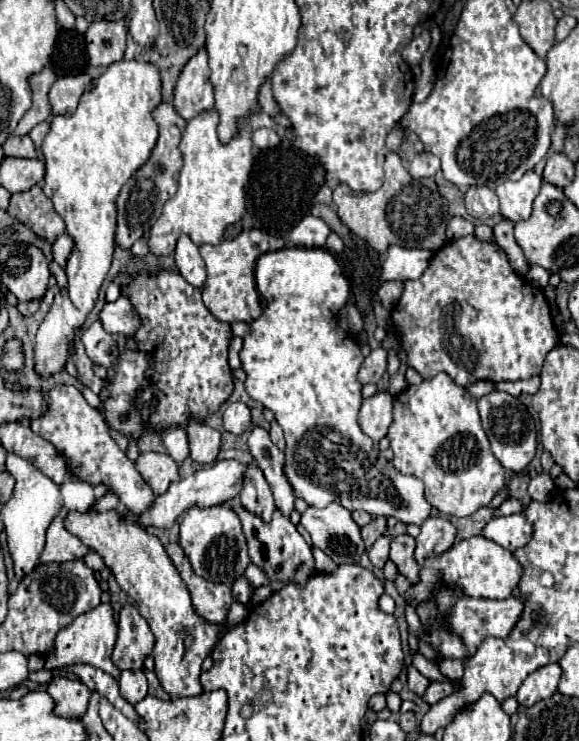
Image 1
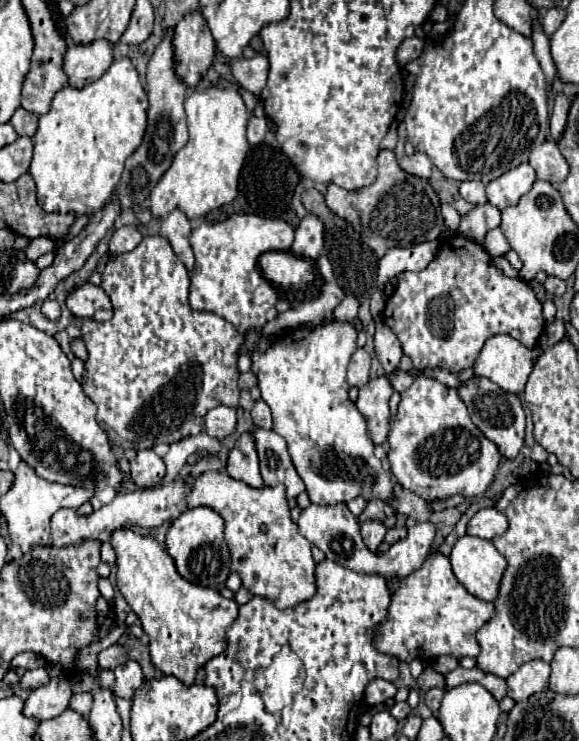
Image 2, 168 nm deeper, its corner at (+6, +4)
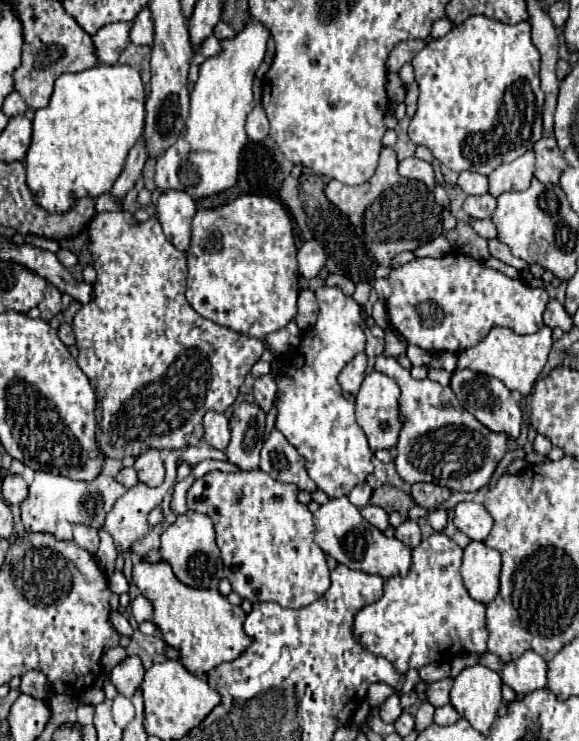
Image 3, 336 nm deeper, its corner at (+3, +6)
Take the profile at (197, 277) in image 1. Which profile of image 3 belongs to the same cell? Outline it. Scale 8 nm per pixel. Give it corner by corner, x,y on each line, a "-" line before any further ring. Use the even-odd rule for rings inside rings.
184,191
162,193
156,205
156,215
172,245
186,253
190,249
190,225
196,215
194,199

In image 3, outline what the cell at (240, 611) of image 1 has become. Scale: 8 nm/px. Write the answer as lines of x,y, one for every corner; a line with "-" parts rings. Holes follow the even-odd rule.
138,561
132,569
132,581
140,595
144,595
154,605
152,623
162,633
162,641
168,647
178,649
180,663
192,675
208,673
220,663
236,659
250,645
250,639
242,629
246,619
242,607
232,605
216,589
192,589
184,585
172,573
172,567
166,561

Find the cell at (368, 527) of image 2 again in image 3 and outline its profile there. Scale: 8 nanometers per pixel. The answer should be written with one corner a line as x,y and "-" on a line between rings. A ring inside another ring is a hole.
366,505
366,507
360,509
360,513
362,513
362,517
364,517
370,525
374,525
374,527
380,529
380,531
384,531
384,529
388,527
388,515
386,515
384,509
380,509
380,507
372,507
372,505

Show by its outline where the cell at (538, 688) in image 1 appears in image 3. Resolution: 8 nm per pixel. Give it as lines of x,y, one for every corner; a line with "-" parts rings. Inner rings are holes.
526,651
520,659
510,661
502,669
502,681
516,691
518,697
546,687
546,661
534,651
-
506,675
506,677
504,677

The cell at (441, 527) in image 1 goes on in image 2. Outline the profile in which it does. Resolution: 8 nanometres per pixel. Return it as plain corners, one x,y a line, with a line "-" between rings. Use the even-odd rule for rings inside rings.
345,503
333,505
333,507
323,507
323,505
311,505
307,509
303,509
299,521
297,521
301,535
307,537
309,543
317,545
327,559
335,561
337,565
343,565
355,573
377,573
385,579
393,579
393,577
407,577
413,571
417,571
421,567
421,563
425,561
427,553
431,551
431,543
435,537
435,527
431,523
417,523
415,527
409,529
409,535
397,543
393,543
389,547
387,553
375,553
371,549
367,549
367,545
363,543
361,535
359,535
359,521
357,517
347,509

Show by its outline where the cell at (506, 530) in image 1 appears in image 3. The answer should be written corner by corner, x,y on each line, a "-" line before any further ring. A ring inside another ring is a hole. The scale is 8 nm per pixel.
466,501
466,503
456,505
454,525
462,533
466,533
470,539
484,541
492,529
492,525
494,525
494,519
484,505
474,503
474,501

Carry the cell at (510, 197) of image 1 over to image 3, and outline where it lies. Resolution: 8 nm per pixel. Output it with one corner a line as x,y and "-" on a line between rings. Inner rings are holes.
526,151
522,157
512,163
504,163
492,171
490,179
490,195
498,197
506,191
526,191
534,177
534,151

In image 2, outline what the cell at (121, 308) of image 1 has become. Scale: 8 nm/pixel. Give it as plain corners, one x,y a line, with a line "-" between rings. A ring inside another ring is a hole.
83,283
67,293
67,309
77,317
91,317
95,321
107,321
113,315
109,297
101,287

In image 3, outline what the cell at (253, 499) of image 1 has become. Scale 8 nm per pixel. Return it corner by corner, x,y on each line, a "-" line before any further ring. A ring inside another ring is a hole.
250,403
236,405
230,419
232,439
228,443
226,455
228,461
234,463
240,471
258,469
260,449
264,443
264,425
266,415
260,411
260,407

